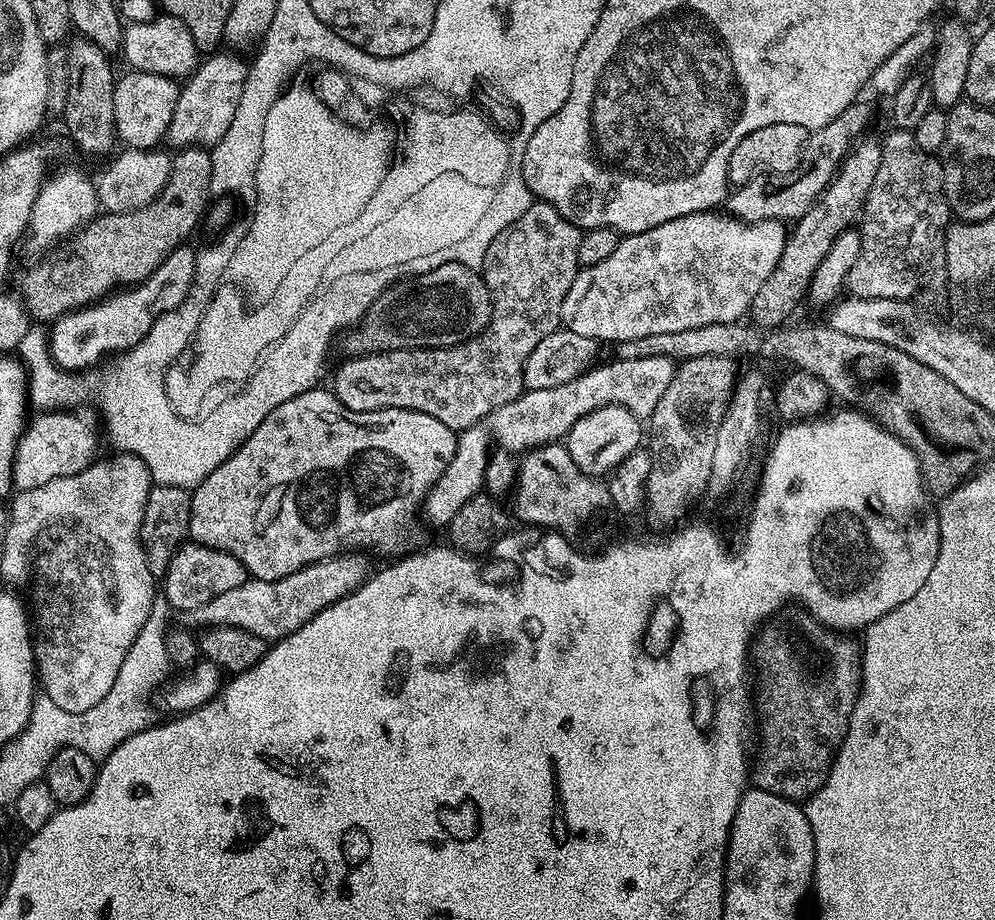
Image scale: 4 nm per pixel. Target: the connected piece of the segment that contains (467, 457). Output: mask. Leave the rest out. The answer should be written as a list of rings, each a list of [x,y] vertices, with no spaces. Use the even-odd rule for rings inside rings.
[[[658,356],[629,361],[613,359],[611,363],[597,363],[578,378],[562,382],[562,386],[550,386],[550,390],[526,390],[514,398],[514,402],[498,406],[498,410],[491,412],[486,419],[465,428],[456,437],[454,458],[450,458],[446,470],[442,470],[438,482],[434,482],[424,497],[422,516],[434,527],[443,529],[454,518],[454,514],[458,514],[459,508],[466,506],[466,502],[484,488],[484,471],[490,453],[488,443],[491,440],[497,440],[494,442],[499,447],[513,454],[523,454],[530,448],[567,437],[578,418],[610,404],[622,406],[641,418],[651,417],[654,406],[658,406],[658,398],[666,394],[666,386],[670,386],[672,375],[676,373],[674,360]]]

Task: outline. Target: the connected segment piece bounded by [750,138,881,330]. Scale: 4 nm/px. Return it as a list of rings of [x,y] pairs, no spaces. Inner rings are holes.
[[[857,139],[853,143],[824,193],[813,202],[810,210],[806,210],[804,216],[795,221],[793,228],[796,229],[793,232],[791,229],[790,235],[784,241],[782,258],[778,266],[772,271],[770,278],[762,282],[762,290],[754,294],[750,316],[757,320],[752,319],[761,329],[772,330],[787,321],[784,319],[799,306],[800,299],[805,299],[814,274],[822,258],[826,258],[826,253],[830,250],[834,238],[851,225],[848,223],[854,216],[861,215],[866,198],[870,194],[870,186],[874,186],[874,174],[878,174],[881,145],[879,139],[864,139]]]

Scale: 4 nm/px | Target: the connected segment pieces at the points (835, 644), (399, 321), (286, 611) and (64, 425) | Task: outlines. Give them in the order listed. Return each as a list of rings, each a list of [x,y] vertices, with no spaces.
[[[799,614],[800,616],[796,616],[793,618],[793,620],[780,620],[777,619],[775,622],[769,622],[763,627],[759,629],[758,635],[755,637],[754,643],[751,645],[750,648],[750,660],[751,663],[754,665],[754,676],[756,679],[756,676],[758,679],[760,679],[760,689],[755,689],[754,692],[754,720],[756,723],[756,720],[758,723],[760,723],[760,749],[757,750],[756,756],[754,752],[754,759],[751,761],[750,764],[750,780],[755,787],[761,788],[762,790],[766,790],[770,794],[778,794],[782,798],[786,798],[787,800],[794,800],[797,802],[807,802],[812,795],[814,795],[816,792],[819,792],[820,788],[824,785],[826,782],[826,778],[828,777],[828,772],[832,768],[832,760],[836,756],[836,752],[840,748],[840,744],[844,740],[844,735],[846,734],[846,730],[848,729],[848,723],[850,722],[850,714],[854,710],[854,706],[856,705],[856,699],[858,698],[858,694],[860,693],[860,657],[862,655],[862,648],[859,643],[856,644],[851,635],[848,634],[841,634],[839,632],[834,632],[830,628],[825,628],[824,625],[818,623],[817,620],[812,619],[811,616],[807,614]]]
[[[450,262],[392,285],[374,301],[363,320],[342,336],[349,357],[403,348],[449,348],[480,335],[492,321],[492,299],[477,269]]]
[[[355,551],[322,558],[294,574],[286,574],[286,578],[278,578],[277,580],[249,578],[242,586],[230,590],[227,594],[218,594],[218,598],[210,598],[210,602],[206,602],[195,608],[193,612],[187,613],[186,620],[192,624],[200,624],[199,626],[229,624],[235,628],[250,630],[250,634],[258,634],[266,642],[278,641],[284,636],[289,636],[292,632],[297,632],[299,628],[306,626],[306,622],[310,622],[310,618],[314,618],[314,614],[326,610],[331,604],[346,598],[355,588],[360,587],[370,575],[368,560],[364,556],[367,555]]]
[[[68,410],[45,412],[25,427],[12,459],[12,483],[19,491],[34,490],[58,478],[78,474],[97,459],[96,436],[91,426],[82,417],[72,414]]]

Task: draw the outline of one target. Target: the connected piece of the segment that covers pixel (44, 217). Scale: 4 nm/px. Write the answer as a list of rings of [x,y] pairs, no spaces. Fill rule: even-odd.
[[[66,168],[55,172],[45,179],[35,200],[34,210],[31,211],[31,222],[22,242],[31,258],[41,257],[51,251],[61,240],[78,232],[98,214],[99,200],[96,194],[95,183],[88,180],[80,171]]]

